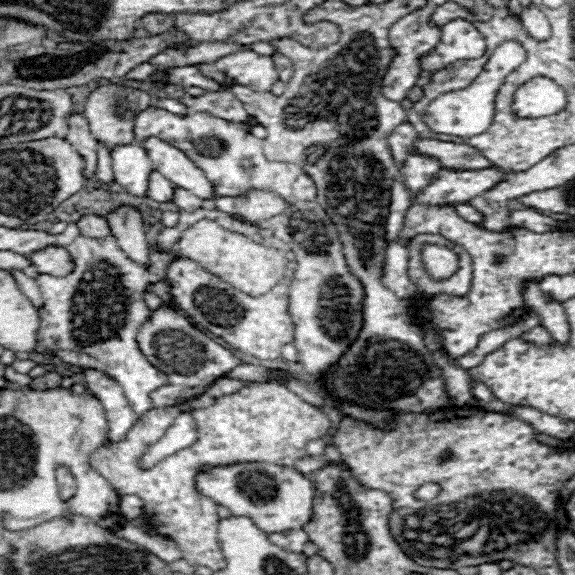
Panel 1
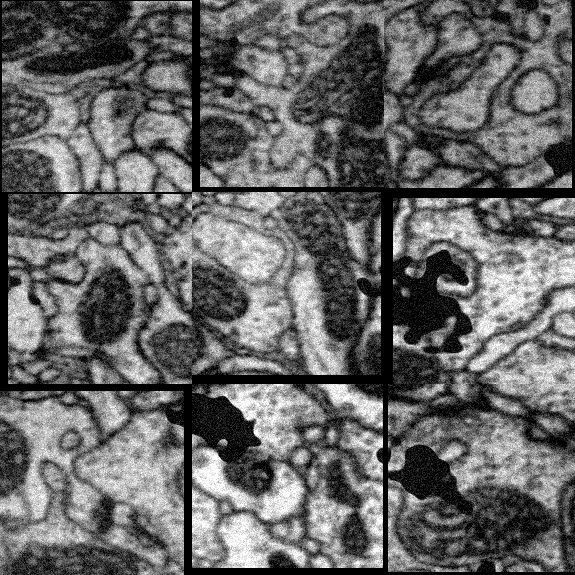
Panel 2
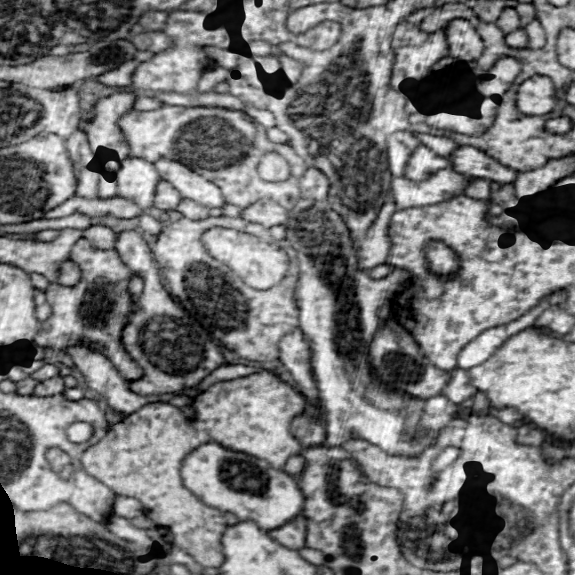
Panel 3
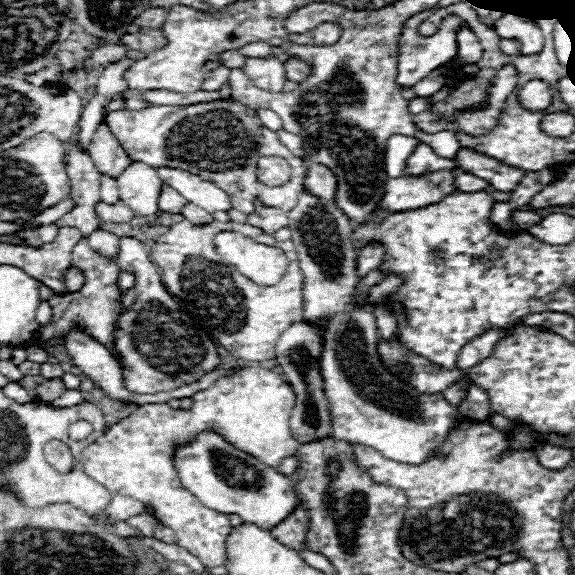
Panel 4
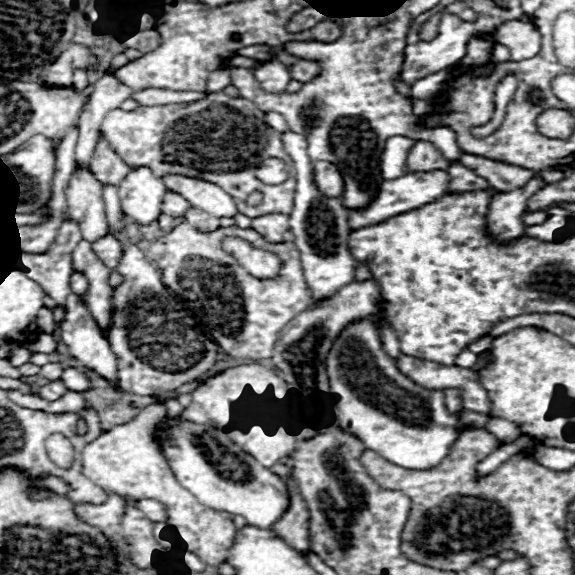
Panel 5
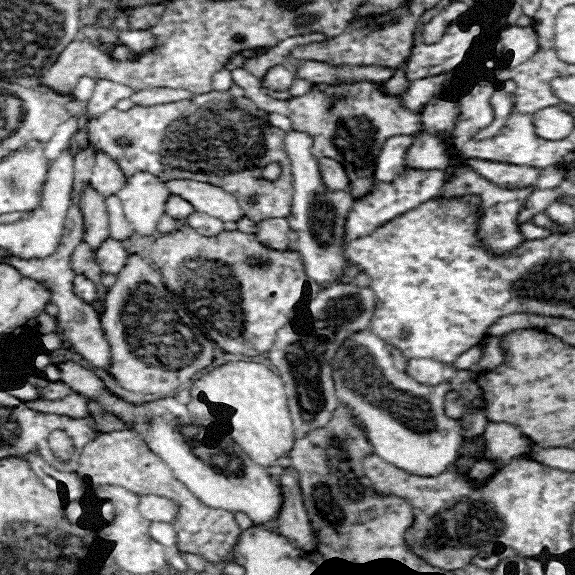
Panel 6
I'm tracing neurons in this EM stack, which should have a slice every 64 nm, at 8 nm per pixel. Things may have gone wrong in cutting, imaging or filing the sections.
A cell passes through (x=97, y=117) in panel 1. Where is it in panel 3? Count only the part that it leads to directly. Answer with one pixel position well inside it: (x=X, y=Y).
(x=105, y=140)

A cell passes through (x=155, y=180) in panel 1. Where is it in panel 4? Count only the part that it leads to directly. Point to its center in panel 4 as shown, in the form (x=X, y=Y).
(x=171, y=202)

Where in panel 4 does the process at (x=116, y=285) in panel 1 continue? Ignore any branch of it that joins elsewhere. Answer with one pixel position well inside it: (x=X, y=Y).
(x=98, y=307)

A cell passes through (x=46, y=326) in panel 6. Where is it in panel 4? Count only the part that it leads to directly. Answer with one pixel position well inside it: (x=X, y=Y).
(x=44, y=315)

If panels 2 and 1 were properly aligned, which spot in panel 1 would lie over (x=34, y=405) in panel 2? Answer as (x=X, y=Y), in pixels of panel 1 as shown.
(x=43, y=398)

